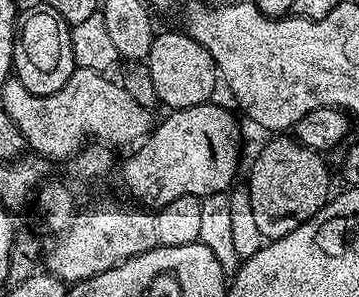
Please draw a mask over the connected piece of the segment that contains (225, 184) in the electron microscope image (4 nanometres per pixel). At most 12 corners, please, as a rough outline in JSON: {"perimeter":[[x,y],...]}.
{"perimeter":[[168,111],[123,164],[136,205],[227,192],[236,113]]}

